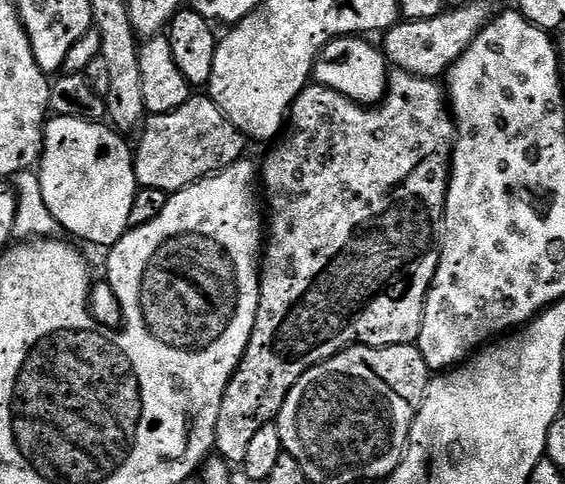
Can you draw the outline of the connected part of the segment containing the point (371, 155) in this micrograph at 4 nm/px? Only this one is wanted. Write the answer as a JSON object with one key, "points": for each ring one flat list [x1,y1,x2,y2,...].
{"points":[[392,71,387,81,387,95,378,106,356,104,337,90,311,82,292,104,289,116,292,121,295,119,295,129,280,148,272,150,271,157,267,160,267,169,264,172,262,169,261,172,261,188,265,193,265,208,269,213,269,231,265,236,265,251,261,256,257,322,253,326,253,334,249,338,243,361,237,366,225,390,221,414,217,420,215,448,218,455,232,466,243,465,249,442,253,442,257,430,261,430,261,426,272,423,278,417,289,390,293,390,296,382,313,365,324,364,338,352,346,352,357,344,384,348,398,344,415,344,418,341,425,318,427,295,431,283,435,280,439,259,443,253,447,183,451,180,451,154,455,151,455,118,449,107,449,97,444,85,438,79,426,80,424,76]]}

